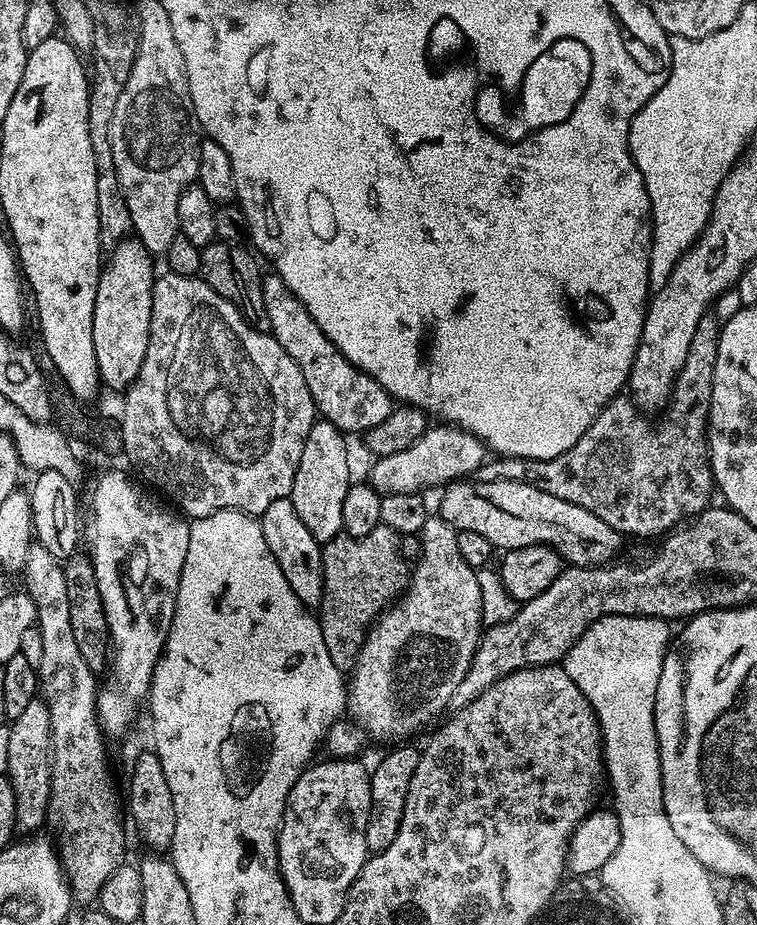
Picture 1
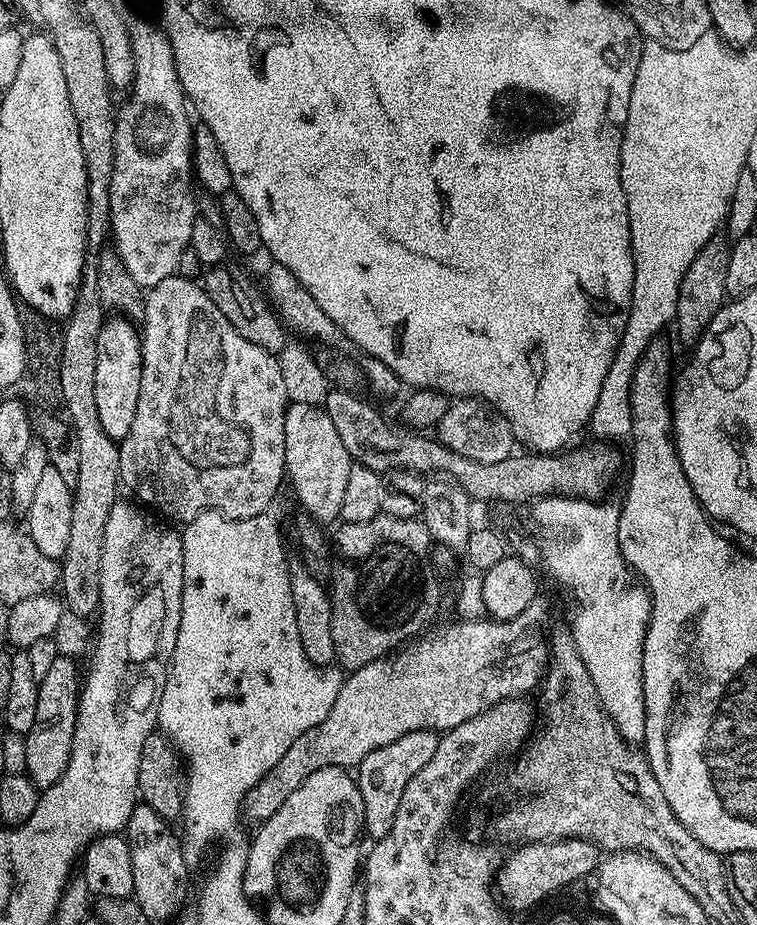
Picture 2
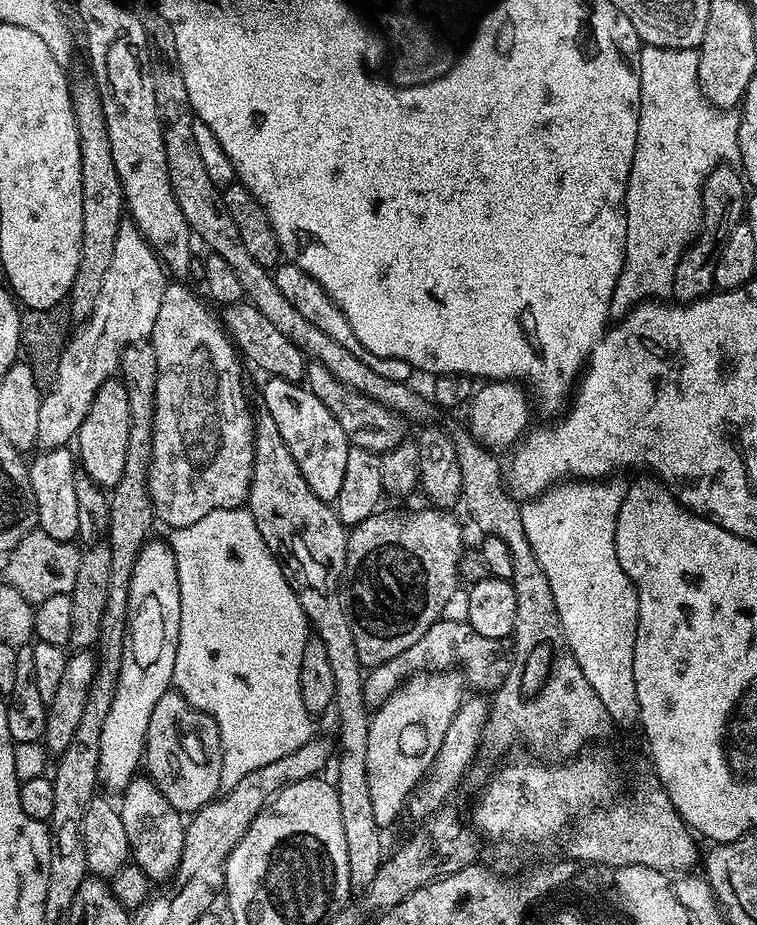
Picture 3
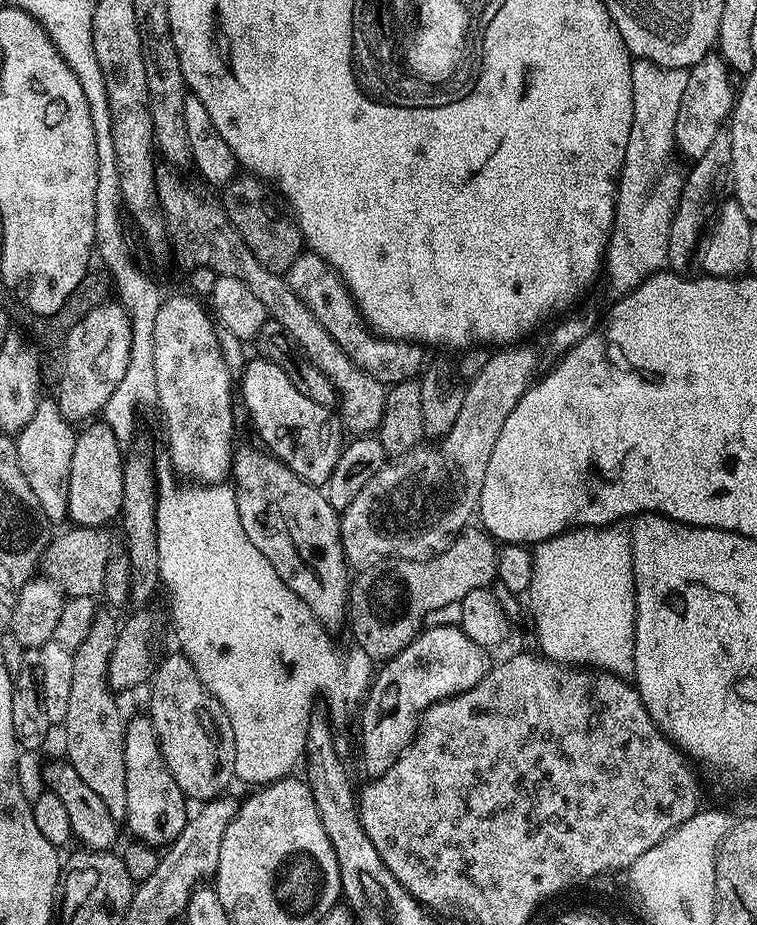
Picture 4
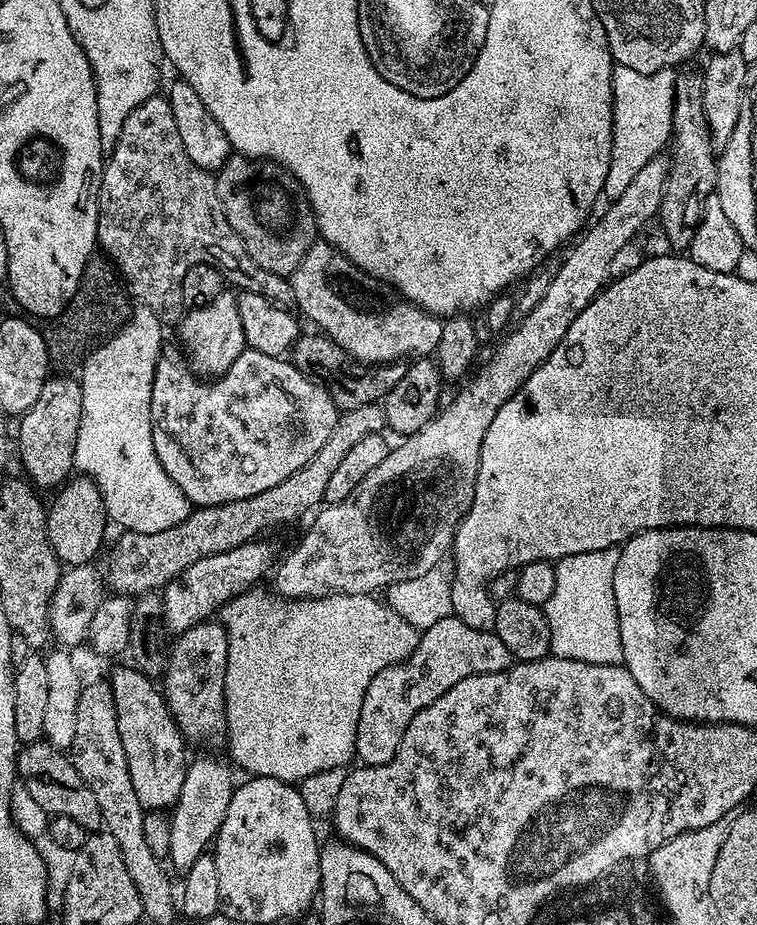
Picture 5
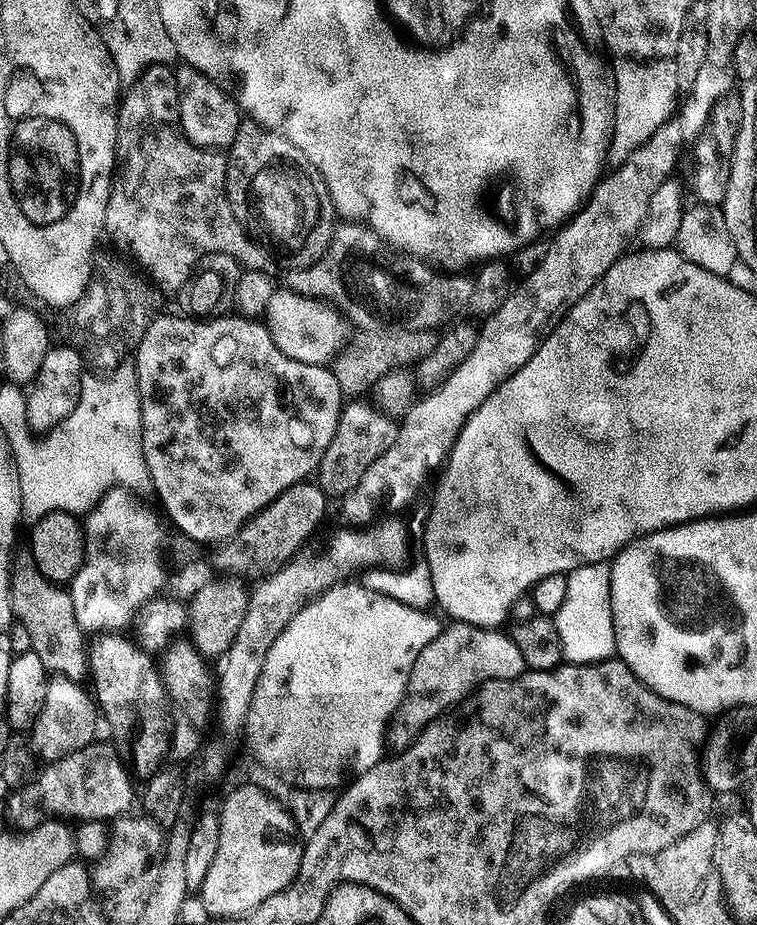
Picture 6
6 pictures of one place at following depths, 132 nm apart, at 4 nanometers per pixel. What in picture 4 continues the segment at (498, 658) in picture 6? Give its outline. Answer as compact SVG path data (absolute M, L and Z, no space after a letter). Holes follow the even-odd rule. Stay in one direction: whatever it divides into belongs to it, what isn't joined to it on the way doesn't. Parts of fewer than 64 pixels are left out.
M432 624L425 627L419 636L415 636L404 650L393 660L383 661L363 697L364 709L360 712L360 760L368 771L369 777L381 776L394 766L400 753L407 748L409 741L416 733L416 725L420 723L420 715L435 704L437 700L446 700L460 692L470 690L487 674L490 667L489 653L476 640L468 637L455 624Z

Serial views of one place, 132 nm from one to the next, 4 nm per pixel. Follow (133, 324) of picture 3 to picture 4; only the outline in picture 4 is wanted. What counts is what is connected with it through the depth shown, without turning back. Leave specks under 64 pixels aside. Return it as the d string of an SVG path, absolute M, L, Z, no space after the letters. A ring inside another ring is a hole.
M105 302L90 310L70 330L64 343L64 373L60 376L58 385L58 403L62 414L67 420L79 422L87 421L103 409L122 382L128 369L130 346L132 345L132 321L128 319L127 311L119 302Z

